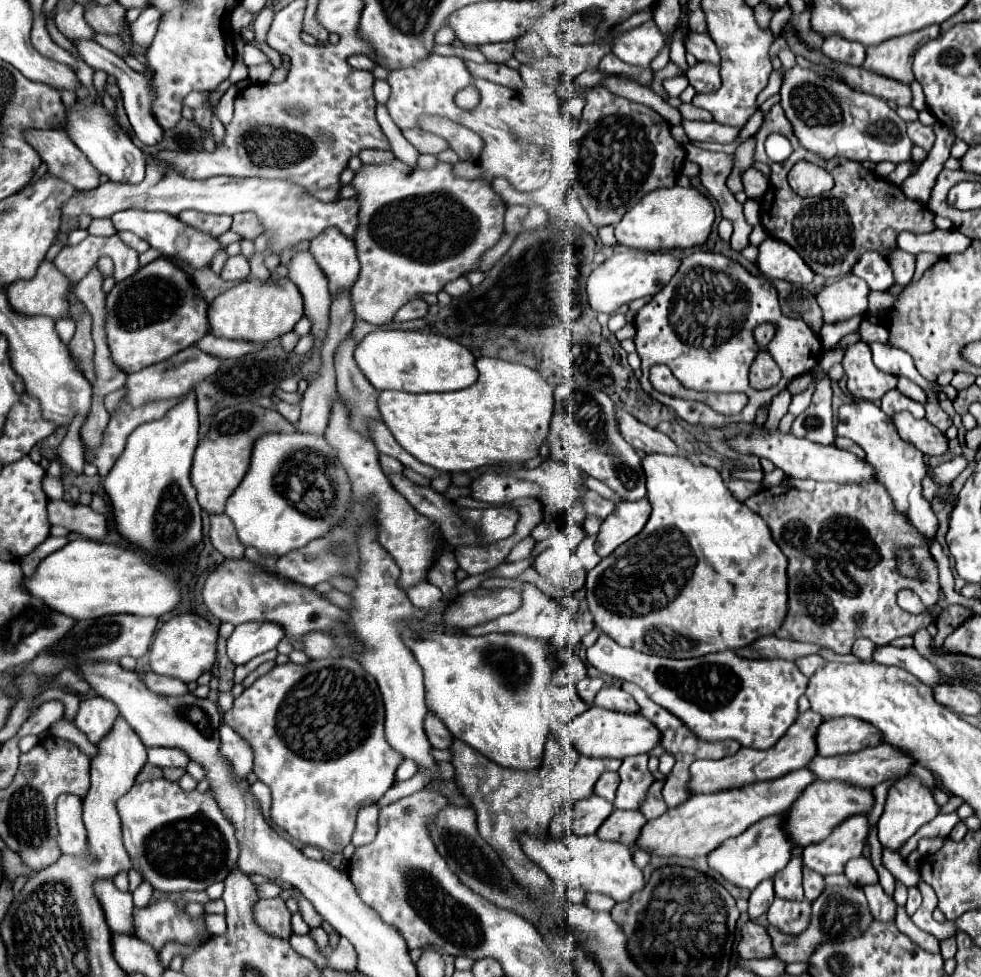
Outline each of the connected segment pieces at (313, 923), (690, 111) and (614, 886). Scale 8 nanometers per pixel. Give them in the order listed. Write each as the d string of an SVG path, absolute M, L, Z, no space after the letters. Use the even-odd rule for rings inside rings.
M293 889L293 899L295 899L297 905L299 905L299 913L303 915L303 921L305 921L309 927L319 927L323 919L321 919L321 915L315 911L315 907L301 895L301 891Z
M683 103L683 105L679 107L679 111L681 111L683 119L689 119L689 121L713 121L713 115L711 115L709 111L697 109L697 107L693 107L691 103Z
M521 835L521 845L531 861L535 861L555 883L561 881L565 887L581 889L585 893L609 895L615 899L615 903L631 899L633 893L645 887L643 871L635 865L631 847L623 843L603 841L597 835L565 835L559 841L547 837L543 843L531 835Z

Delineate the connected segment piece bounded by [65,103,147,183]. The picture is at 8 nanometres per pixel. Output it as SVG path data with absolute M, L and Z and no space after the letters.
M95 103L89 109L83 109L79 105L73 105L73 109L67 113L67 125L65 131L71 135L75 145L85 153L85 157L91 161L91 165L101 173L107 175L109 181L115 183L141 183L145 177L145 157L143 151L137 149L131 139L117 127L115 119L103 111L103 105Z

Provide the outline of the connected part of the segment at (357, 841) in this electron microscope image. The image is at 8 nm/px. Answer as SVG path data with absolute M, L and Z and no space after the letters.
M367 805L367 807L359 809L357 825L353 831L353 841L351 841L355 847L371 843L375 839L375 835L377 835L377 813L379 813L377 805Z

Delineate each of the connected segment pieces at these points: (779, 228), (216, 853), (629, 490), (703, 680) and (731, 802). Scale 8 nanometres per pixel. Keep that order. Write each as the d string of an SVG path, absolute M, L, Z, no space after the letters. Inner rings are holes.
M779 103L771 107L771 111L765 115L763 125L753 137L757 143L755 161L767 163L771 167L771 187L763 193L759 201L761 223L771 237L791 245L817 275L823 275L825 279L837 279L851 271L851 267L855 265L859 255L863 255L863 251L873 249L885 255L887 249L895 247L895 239L901 231L929 233L935 229L933 215L927 207L907 199L903 191L899 191L899 187L885 183L881 177L867 171L861 163L849 159L831 159L825 163L823 159L817 159L817 155L803 151ZM771 133L781 133L791 141L793 153L789 155L789 159L775 163L767 157L765 139ZM801 159L811 161L827 169L831 175L835 175L835 187L829 193L823 193L819 197L799 197L789 187L787 173Z
M153 779L133 785L119 801L117 811L123 823L125 849L133 861L133 869L143 875L147 883L157 891L205 891L215 881L225 881L239 857L239 843L235 839L235 827L225 817L211 791L183 791L179 783L167 779Z
M559 385L555 389L555 411L553 411L553 419L551 419L551 433L547 437L549 453L551 453L551 459L575 465L585 475L603 481L607 487L611 487L615 493L619 493L621 499L639 501L645 497L645 473L643 473L641 457L637 455L635 447L631 443L627 443L625 437L621 435L615 409L617 409L615 403L603 391L597 391L591 387L581 387L581 385Z
M605 633L587 649L587 661L611 677L639 685L657 705L681 719L697 739L709 743L735 739L753 749L769 749L785 735L799 715L797 699L809 683L799 667L785 659L745 659L735 651L697 659L657 657L621 647Z
M807 769L791 771L779 779L767 783L751 783L751 787L741 787L739 791L717 791L709 795L691 795L685 803L667 809L661 817L651 819L643 825L635 847L657 857L685 857L697 859L709 855L725 839L743 833L753 823L767 815L785 813L787 807L799 797L799 793L813 783L815 777Z

